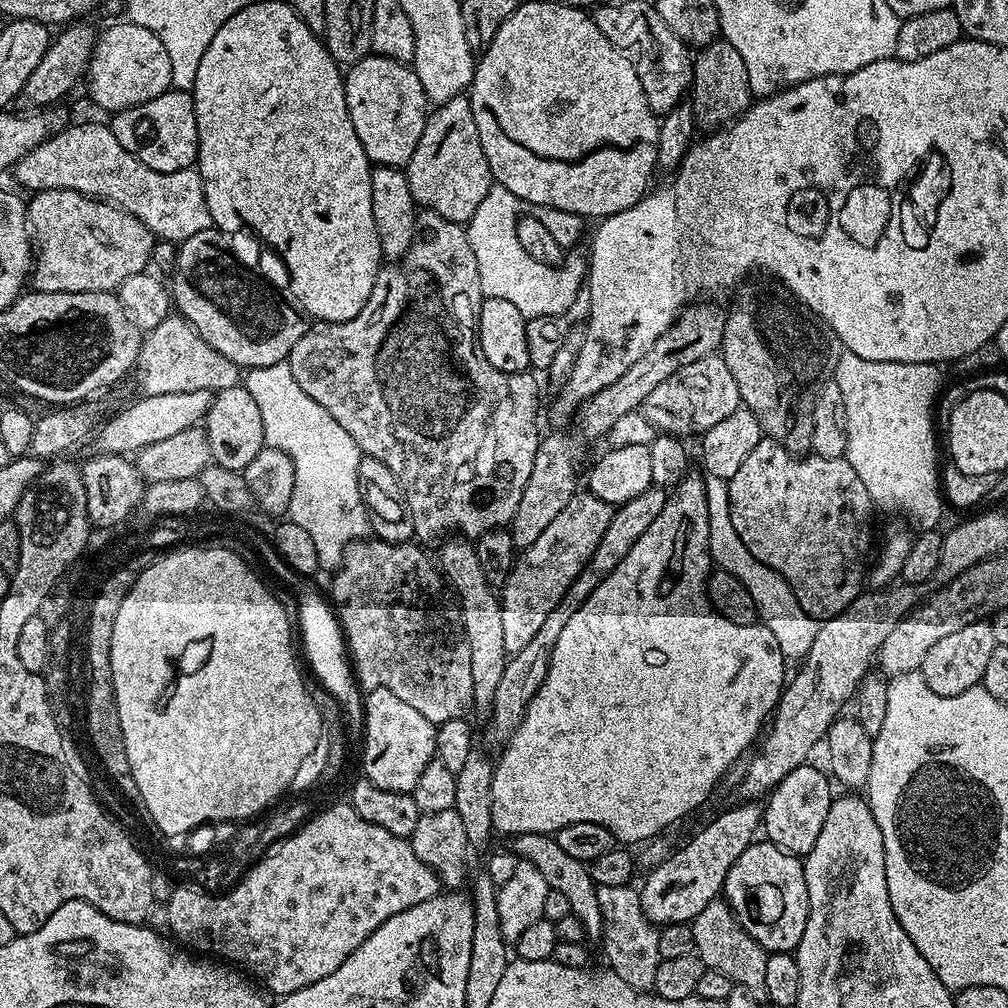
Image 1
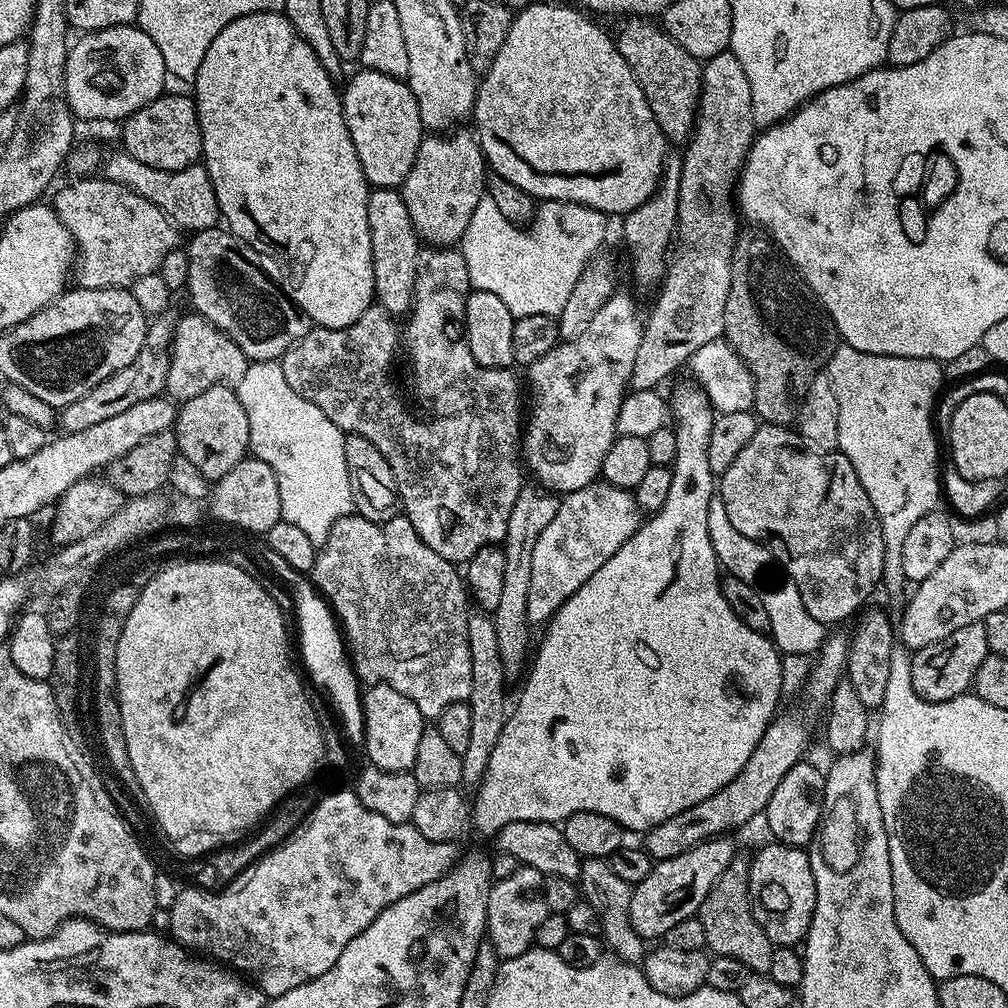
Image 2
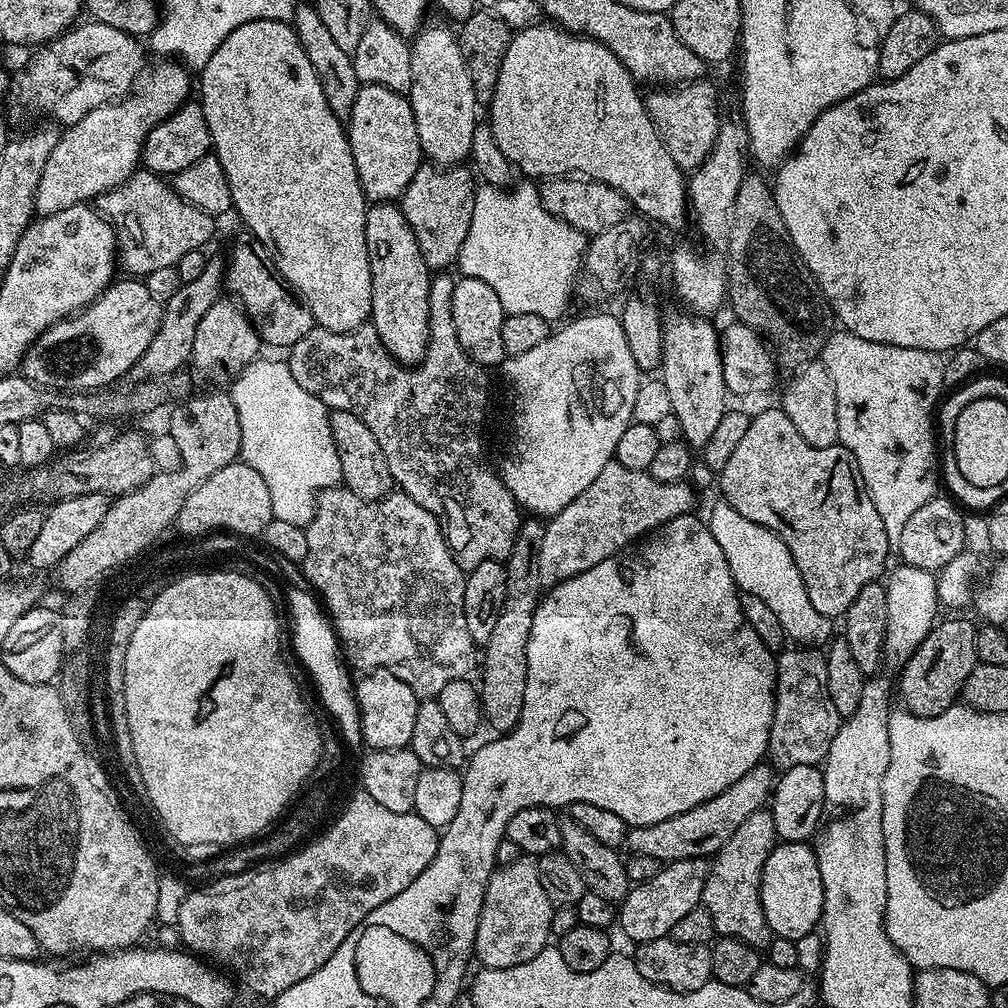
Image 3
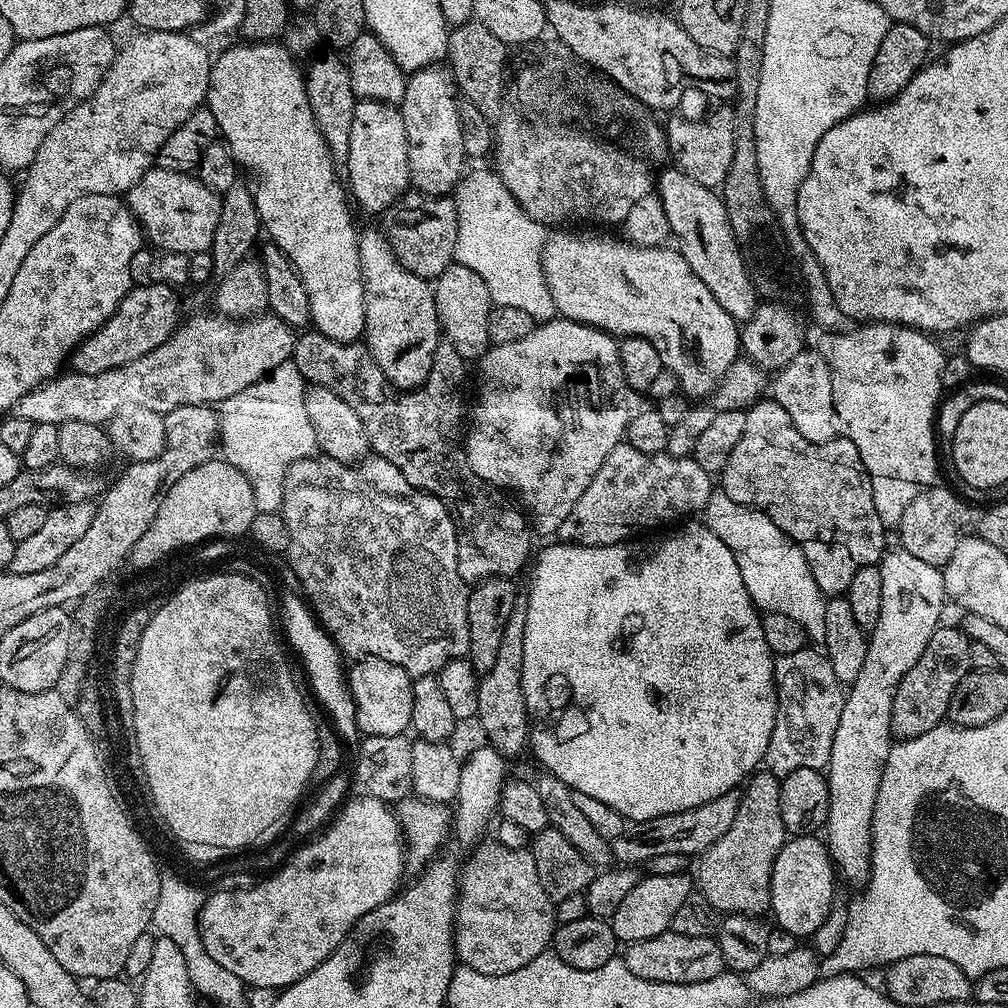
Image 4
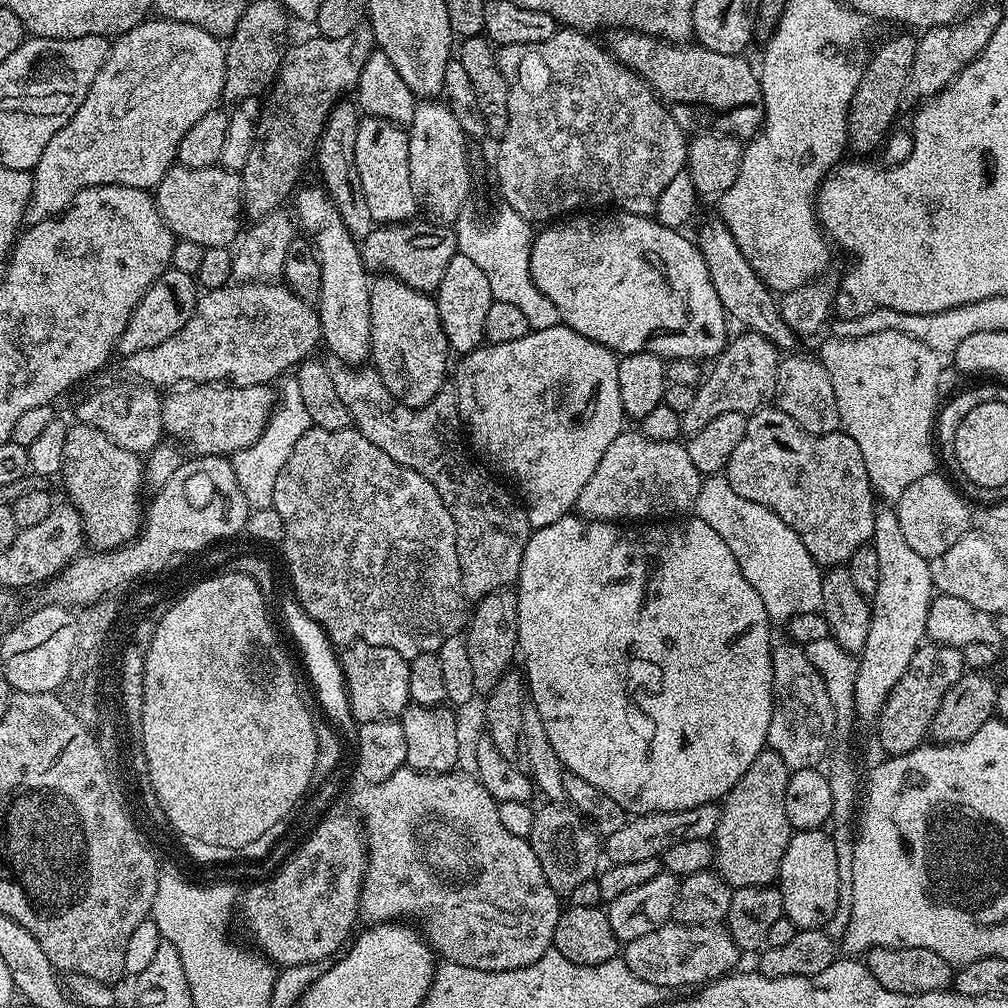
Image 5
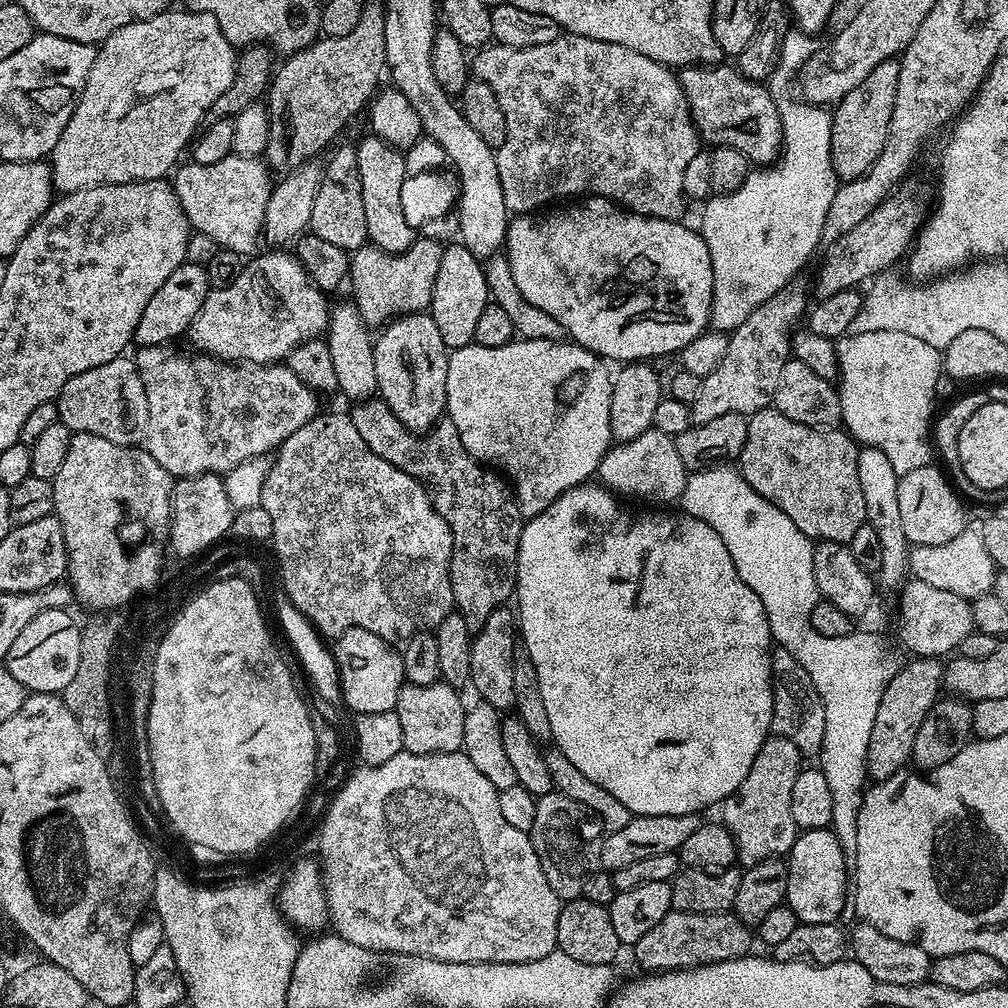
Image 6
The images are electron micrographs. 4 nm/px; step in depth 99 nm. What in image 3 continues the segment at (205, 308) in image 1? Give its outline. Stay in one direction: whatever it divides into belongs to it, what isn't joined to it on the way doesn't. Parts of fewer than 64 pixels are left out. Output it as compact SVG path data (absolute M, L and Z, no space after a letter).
M243 234L232 244L232 261L226 264L226 288L246 309L261 341L272 348L291 350L314 327L312 311L273 267L274 260L262 242Z

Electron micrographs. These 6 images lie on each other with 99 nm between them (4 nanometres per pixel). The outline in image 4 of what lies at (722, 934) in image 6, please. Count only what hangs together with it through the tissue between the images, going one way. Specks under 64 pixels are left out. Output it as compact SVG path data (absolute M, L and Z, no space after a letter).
M671 930L658 934L654 938L646 938L642 942L634 942L623 949L622 958L626 966L638 978L646 978L650 982L666 982L667 984L693 984L706 982L706 978L714 978L725 971L722 950L716 938L710 936L687 936Z

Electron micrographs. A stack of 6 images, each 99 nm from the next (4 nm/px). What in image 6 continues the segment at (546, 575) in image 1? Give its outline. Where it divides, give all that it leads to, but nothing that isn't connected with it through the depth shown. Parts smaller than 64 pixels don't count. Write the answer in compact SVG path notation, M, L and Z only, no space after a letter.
M648 428L638 438L625 444L616 442L602 458L598 469L599 483L617 497L637 496L640 500L653 500L656 506L672 506L677 503L686 486L690 469L682 462L673 437L662 434L656 428Z

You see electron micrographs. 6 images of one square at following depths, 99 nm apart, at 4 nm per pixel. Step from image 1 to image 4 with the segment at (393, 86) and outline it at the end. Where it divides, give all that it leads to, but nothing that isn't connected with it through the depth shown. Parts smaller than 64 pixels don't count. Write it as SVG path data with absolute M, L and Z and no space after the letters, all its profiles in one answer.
M357 99L346 167L346 182L351 197L368 212L387 212L392 204L409 191L412 184L410 142L406 136L406 122L397 105Z

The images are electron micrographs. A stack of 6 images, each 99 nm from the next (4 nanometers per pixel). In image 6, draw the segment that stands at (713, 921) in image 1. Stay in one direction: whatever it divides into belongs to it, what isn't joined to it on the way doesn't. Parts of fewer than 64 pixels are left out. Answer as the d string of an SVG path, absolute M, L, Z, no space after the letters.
M769 735L762 742L762 750L754 754L754 763L746 778L742 778L742 786L738 786L738 790L719 805L718 811L724 815L722 823L730 830L736 843L737 861L745 869L763 860L787 857L794 846L798 829L794 814L790 814L790 794L801 767L802 755L798 746L784 737Z

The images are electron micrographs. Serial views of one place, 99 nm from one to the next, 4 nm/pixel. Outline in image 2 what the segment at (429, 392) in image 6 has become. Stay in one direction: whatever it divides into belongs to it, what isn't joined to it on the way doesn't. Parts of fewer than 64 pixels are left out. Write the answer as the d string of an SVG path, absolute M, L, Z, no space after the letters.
M378 188L369 191L366 214L370 222L375 299L379 307L390 313L407 313L416 294L416 268L422 251L422 241L416 235L414 222L410 222L410 210L406 210L406 202L397 189Z

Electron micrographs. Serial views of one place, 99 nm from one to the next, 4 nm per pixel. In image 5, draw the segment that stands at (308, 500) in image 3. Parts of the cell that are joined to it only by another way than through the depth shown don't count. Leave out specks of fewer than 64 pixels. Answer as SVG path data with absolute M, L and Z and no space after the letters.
M295 378L285 379L280 386L278 396L279 399L281 396L284 401L281 404L279 401L273 407L272 417L268 419L268 425L264 427L264 432L258 438L258 442L246 446L246 450L238 450L230 457L238 486L245 495L249 509L271 508L274 498L274 482L278 482L278 474L282 466L286 466L286 458L290 458L290 450L294 450L298 438L302 438L302 434L306 434L306 430L313 427L310 414L306 414L306 406L302 406L302 394L298 390L298 382Z

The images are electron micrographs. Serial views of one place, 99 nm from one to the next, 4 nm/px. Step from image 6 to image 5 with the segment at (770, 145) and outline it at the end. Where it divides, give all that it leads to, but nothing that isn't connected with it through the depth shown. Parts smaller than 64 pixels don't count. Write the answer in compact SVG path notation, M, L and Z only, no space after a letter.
M616 30L611 36L612 55L631 72L638 73L656 91L656 95L671 106L672 116L681 128L691 129L691 124L695 122L692 108L713 108L716 112L724 112L723 131L741 142L755 137L764 127L760 78L754 64L752 68L747 60L747 55L718 54L695 42L669 42L631 30Z

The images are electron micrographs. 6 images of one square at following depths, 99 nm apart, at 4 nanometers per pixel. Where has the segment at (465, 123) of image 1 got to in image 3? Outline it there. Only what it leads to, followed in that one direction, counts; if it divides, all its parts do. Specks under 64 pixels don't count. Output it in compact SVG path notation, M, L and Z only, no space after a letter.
M431 162L421 163L410 186L406 186L398 203L406 222L410 222L410 230L414 230L414 238L418 238L418 246L429 269L448 270L451 264L453 267L459 261L466 230L470 230L470 218L474 218L477 187L477 181L467 167L437 166Z

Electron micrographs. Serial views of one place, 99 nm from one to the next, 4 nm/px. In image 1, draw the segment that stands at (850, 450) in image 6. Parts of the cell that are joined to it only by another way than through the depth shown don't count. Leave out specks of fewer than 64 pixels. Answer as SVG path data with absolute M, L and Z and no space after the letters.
M767 438L760 439L758 446L754 446L754 450L750 450L746 462L742 462L742 467L734 473L734 478L727 481L730 522L734 522L734 530L738 530L738 538L742 538L746 550L750 550L750 554L754 554L754 558L758 558L758 562L770 566L778 574L782 574L782 578L786 578L790 590L794 590L794 598L798 598L798 606L802 606L802 610L806 610L806 614L810 614L818 622L823 622L832 616L837 616L840 612L845 612L865 587L866 569L870 564L868 551L872 548L874 505L870 494L866 494L866 486L862 486L858 474L854 474L854 466L850 466L847 458L822 458L815 454L808 454L803 458L794 456L790 458L791 462L784 462L784 458L786 458L786 451L783 445Z

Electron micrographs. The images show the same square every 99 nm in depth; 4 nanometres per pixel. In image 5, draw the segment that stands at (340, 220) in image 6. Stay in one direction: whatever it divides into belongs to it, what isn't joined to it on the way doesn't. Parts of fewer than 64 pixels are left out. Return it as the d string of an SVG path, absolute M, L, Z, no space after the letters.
M355 103L337 104L328 115L324 132L320 136L314 153L314 168L316 164L317 170L320 171L319 183L332 199L332 205L336 207L336 212L348 233L357 238L370 234L370 230L374 227L370 210L366 207L366 194L362 194L362 178L358 178L358 162L354 158L354 142L358 142L360 121L361 117L358 115Z

